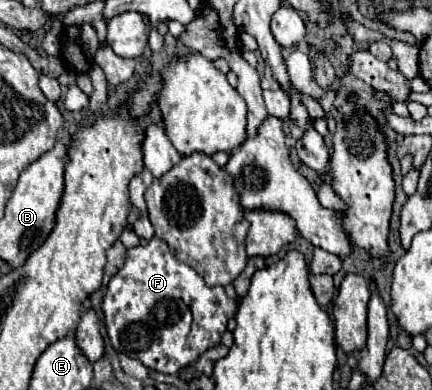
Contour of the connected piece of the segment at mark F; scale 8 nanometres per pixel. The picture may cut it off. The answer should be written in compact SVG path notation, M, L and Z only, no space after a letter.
M156 236L148 244L128 250L124 266L110 278L102 300L104 326L112 348L162 374L178 372L206 348L220 344L228 322L226 310L236 308L236 300L228 298L222 286L206 286L198 272L180 262Z

